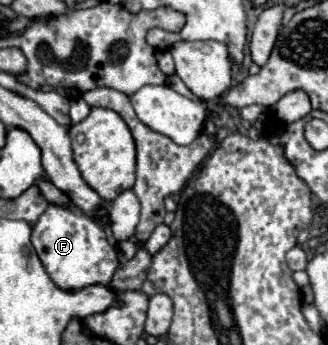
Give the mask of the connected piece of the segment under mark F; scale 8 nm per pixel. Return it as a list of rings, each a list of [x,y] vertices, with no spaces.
[[[51,204],[41,220],[31,230],[31,244],[47,270],[49,278],[61,290],[81,290],[91,284],[109,286],[109,280],[119,266],[117,250],[107,242],[103,228],[85,214],[75,214],[71,208]]]

